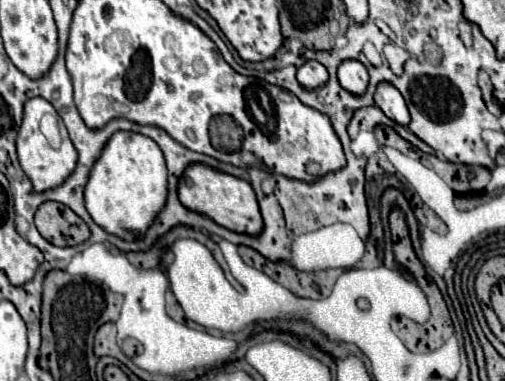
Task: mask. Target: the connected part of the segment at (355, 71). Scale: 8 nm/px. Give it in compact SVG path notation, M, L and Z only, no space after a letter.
M347 60L339 66L339 82L345 90L349 90L349 94L353 96L361 96L367 90L369 84L369 76L367 70L361 62L355 60Z

